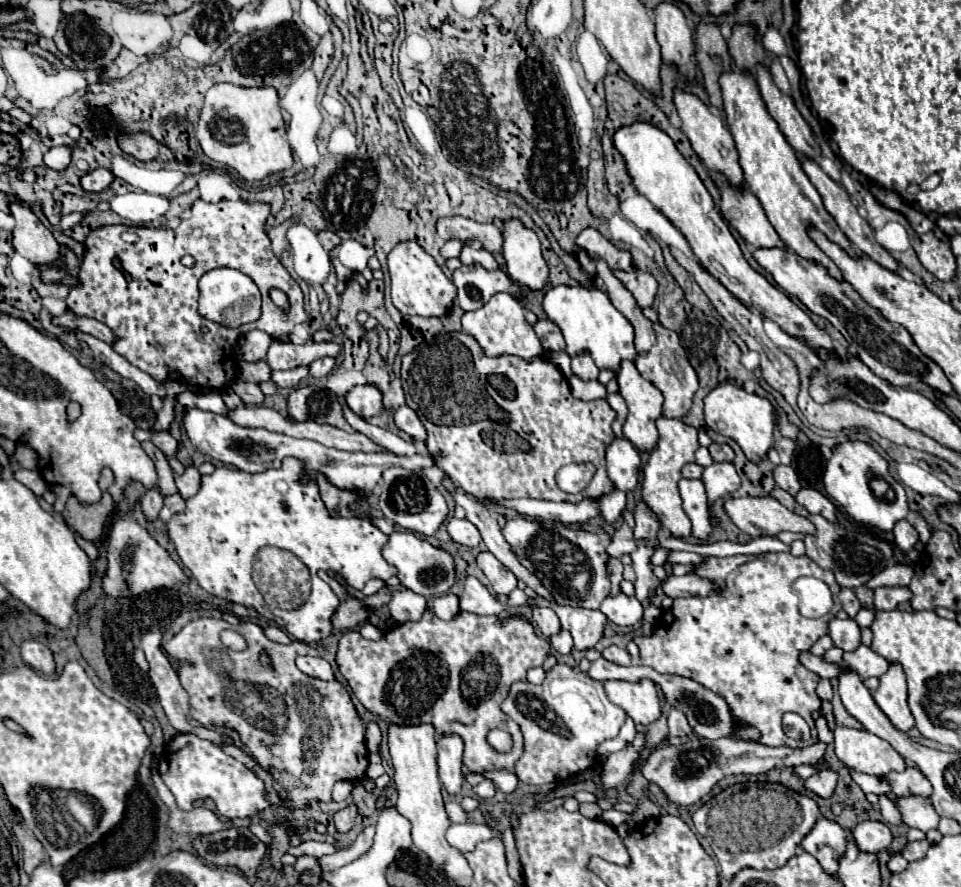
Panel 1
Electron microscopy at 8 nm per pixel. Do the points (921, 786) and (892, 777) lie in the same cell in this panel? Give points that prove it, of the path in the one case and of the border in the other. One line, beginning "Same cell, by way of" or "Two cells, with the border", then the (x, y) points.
Same cell, by way of (906, 780)

